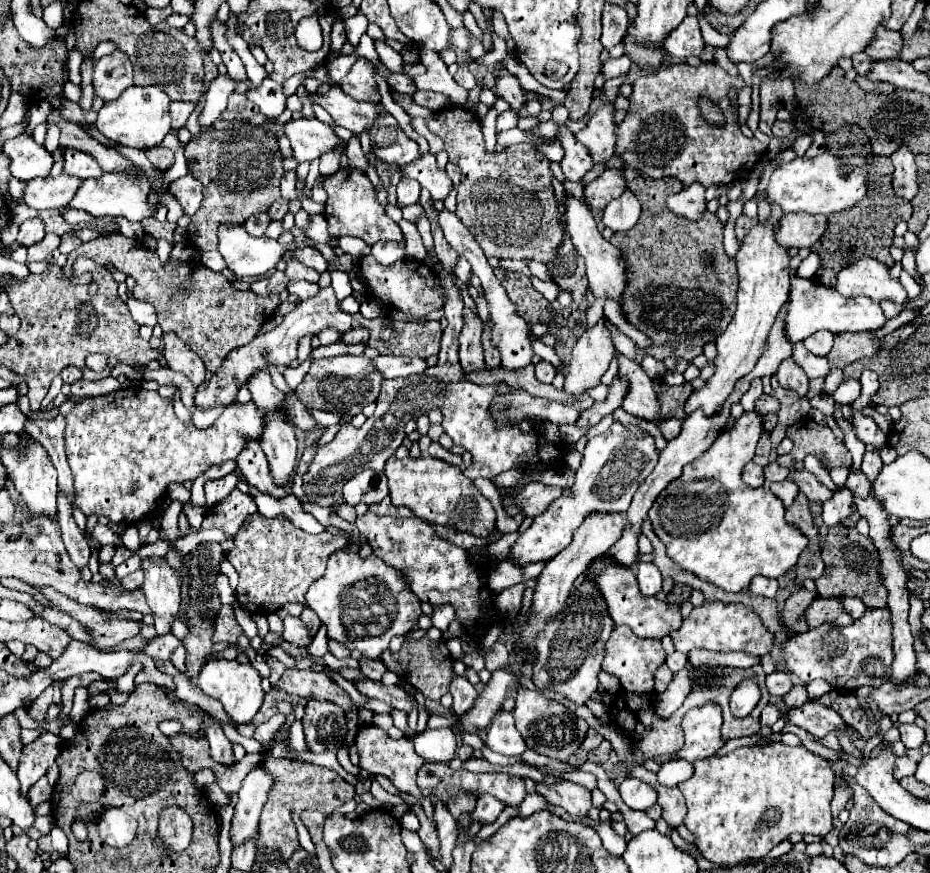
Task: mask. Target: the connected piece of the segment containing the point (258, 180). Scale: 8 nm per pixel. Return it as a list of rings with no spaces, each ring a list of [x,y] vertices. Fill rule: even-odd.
[[[245,123],[243,127],[229,129],[229,131],[211,131],[211,129],[203,127],[201,135],[193,137],[185,145],[185,157],[187,157],[189,173],[203,183],[201,207],[191,217],[191,223],[185,231],[185,239],[197,251],[215,251],[217,249],[217,229],[219,227],[223,227],[223,225],[235,227],[237,223],[245,223],[251,215],[265,213],[269,209],[269,205],[281,195],[279,181],[283,177],[283,167],[281,167],[283,155],[279,151],[277,139],[267,137],[263,127],[249,125],[249,123]]]

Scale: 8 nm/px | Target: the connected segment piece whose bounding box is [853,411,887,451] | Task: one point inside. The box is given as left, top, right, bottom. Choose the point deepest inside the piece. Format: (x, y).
(866, 429)

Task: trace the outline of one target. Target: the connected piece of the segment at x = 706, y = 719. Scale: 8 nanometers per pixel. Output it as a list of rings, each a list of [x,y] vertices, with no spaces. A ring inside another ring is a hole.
[[[707,703],[699,709],[691,709],[685,714],[682,721],[682,727],[685,734],[685,745],[673,755],[673,759],[685,759],[689,763],[701,761],[705,757],[711,757],[719,747],[723,747],[723,739],[721,739],[721,707],[715,703]]]

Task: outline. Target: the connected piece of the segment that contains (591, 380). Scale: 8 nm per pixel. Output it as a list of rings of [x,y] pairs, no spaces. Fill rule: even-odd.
[[[601,319],[593,329],[585,331],[573,347],[563,391],[569,395],[579,395],[597,387],[603,373],[609,369],[613,355],[615,347]]]

